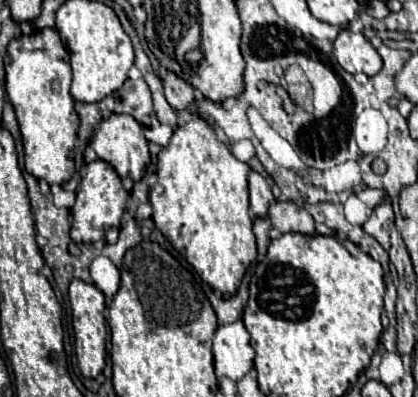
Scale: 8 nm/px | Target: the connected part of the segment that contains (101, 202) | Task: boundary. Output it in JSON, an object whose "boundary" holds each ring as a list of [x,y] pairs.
{"boundary":[[[104,160],[90,162],[86,168],[86,174],[80,180],[76,204],[71,209],[70,237],[72,240],[78,244],[82,244],[82,242],[92,244],[92,242],[104,240],[104,236],[110,228],[120,226],[120,218],[122,218],[124,208],[126,208],[126,198],[128,198],[128,192],[122,186],[122,180],[116,174],[116,170]]]}

